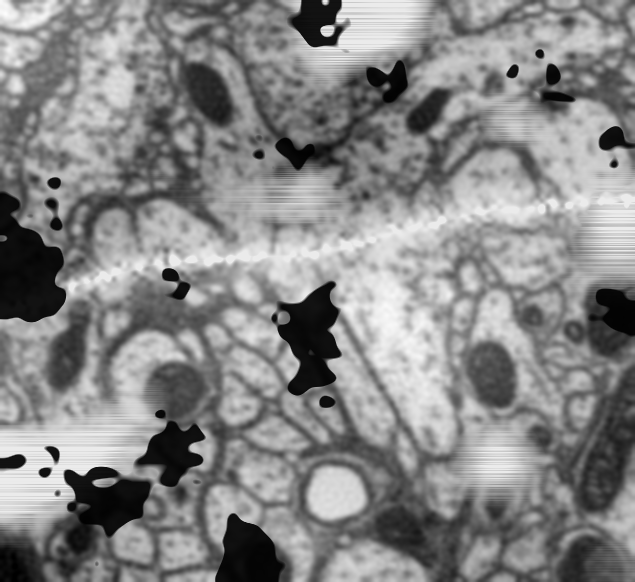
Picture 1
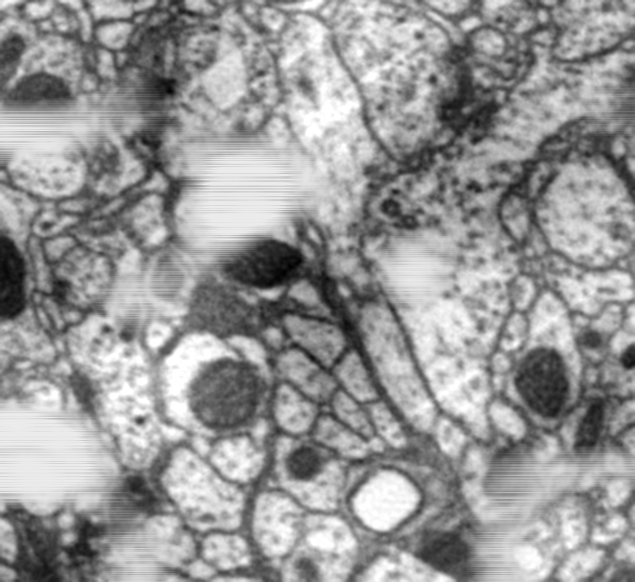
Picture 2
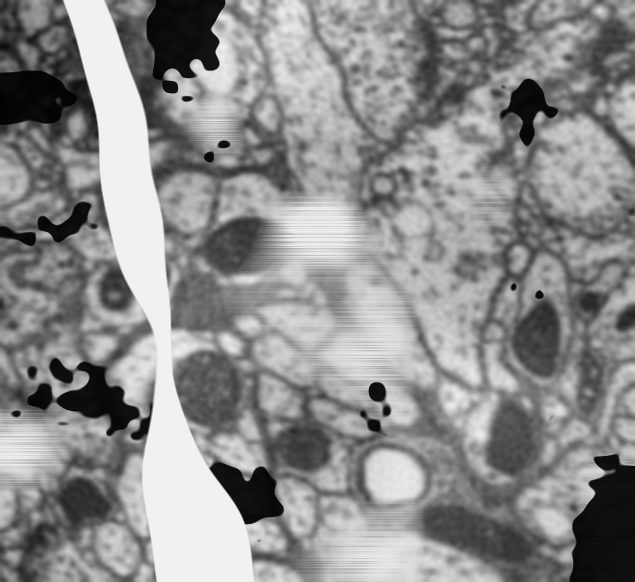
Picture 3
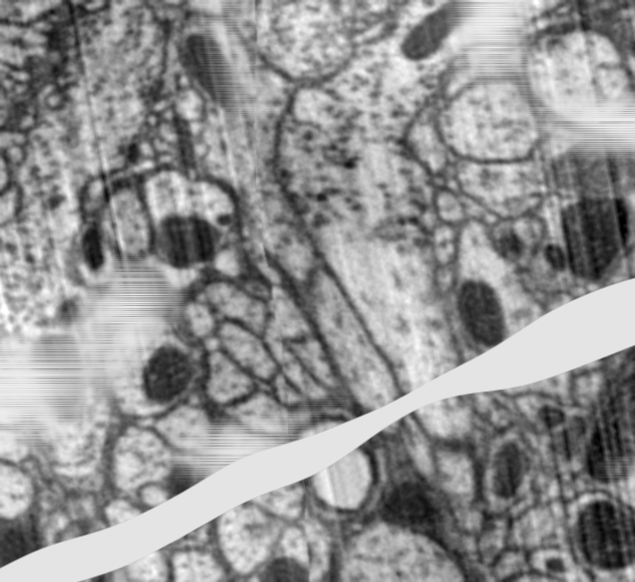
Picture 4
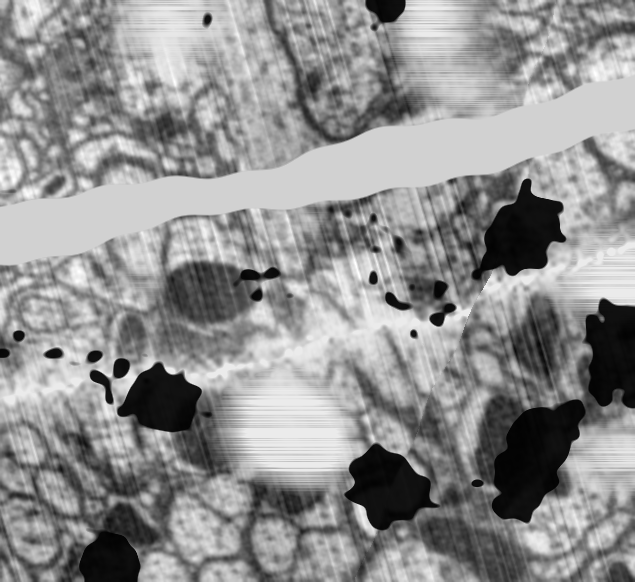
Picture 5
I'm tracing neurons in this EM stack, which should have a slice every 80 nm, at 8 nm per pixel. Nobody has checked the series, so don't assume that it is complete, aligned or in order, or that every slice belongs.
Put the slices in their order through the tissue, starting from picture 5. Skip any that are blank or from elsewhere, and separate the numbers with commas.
5, 3, 2, 1, 4

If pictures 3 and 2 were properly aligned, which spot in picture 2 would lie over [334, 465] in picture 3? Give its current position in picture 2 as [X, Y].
[332, 484]

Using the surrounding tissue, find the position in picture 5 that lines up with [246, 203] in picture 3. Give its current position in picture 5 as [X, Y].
[196, 245]

